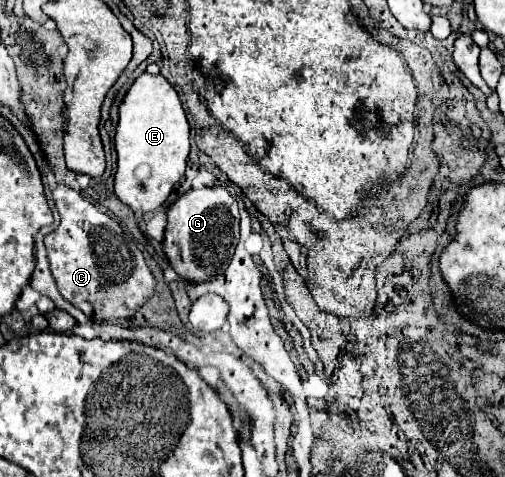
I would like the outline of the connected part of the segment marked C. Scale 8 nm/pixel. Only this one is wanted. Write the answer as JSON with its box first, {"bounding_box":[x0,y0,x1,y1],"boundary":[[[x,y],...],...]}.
{"bounding_box":[45,185,155,321],"boundary":[[[57,185],[53,199],[61,215],[61,225],[45,237],[45,247],[51,275],[63,299],[81,309],[93,321],[133,317],[155,289],[155,279],[143,253],[131,237],[123,235],[115,219],[83,199],[79,191],[67,185]]]}

